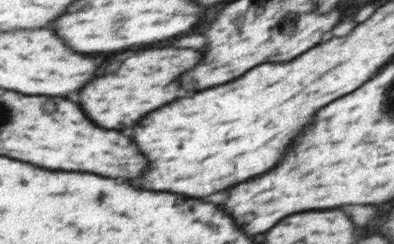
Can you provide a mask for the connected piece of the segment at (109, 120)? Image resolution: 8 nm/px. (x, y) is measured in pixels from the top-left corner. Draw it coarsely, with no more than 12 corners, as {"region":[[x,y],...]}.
{"region":[[193,48],[125,50],[81,104],[119,130],[179,96]]}

